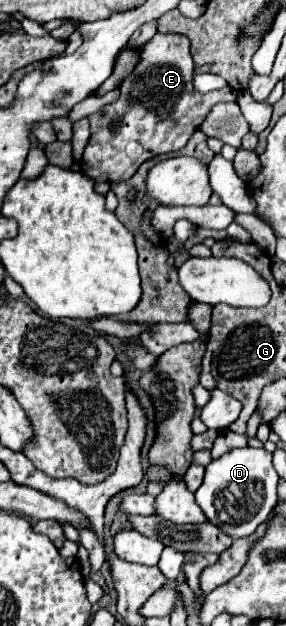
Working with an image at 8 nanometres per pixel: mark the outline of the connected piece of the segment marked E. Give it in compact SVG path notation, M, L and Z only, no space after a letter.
M156 32L144 46L136 70L120 84L122 94L118 102L88 116L92 134L82 154L82 172L94 182L114 184L128 180L144 160L184 148L210 108L236 96L230 88L216 90L214 94L198 94L192 88L192 72L190 40L180 34Z

